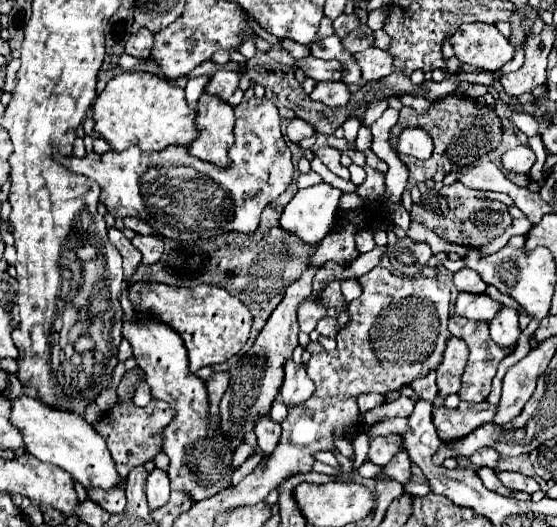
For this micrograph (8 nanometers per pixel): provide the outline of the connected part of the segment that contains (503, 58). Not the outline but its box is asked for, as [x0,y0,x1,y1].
[449,22,515,72]

